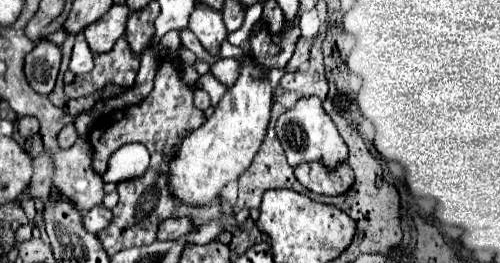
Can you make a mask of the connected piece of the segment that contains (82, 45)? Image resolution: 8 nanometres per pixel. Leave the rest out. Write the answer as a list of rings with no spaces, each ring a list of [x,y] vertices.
[[[78,39],[74,43],[74,51],[72,51],[72,61],[70,61],[70,71],[74,75],[84,75],[92,69],[92,51],[88,49],[88,43],[84,39]]]

